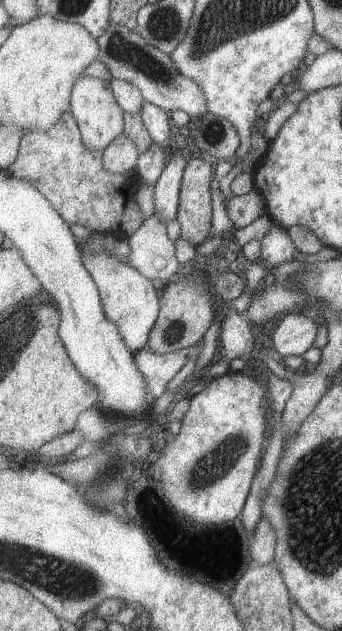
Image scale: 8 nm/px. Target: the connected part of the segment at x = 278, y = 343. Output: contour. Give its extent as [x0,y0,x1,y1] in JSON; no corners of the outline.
[273,314,322,355]

